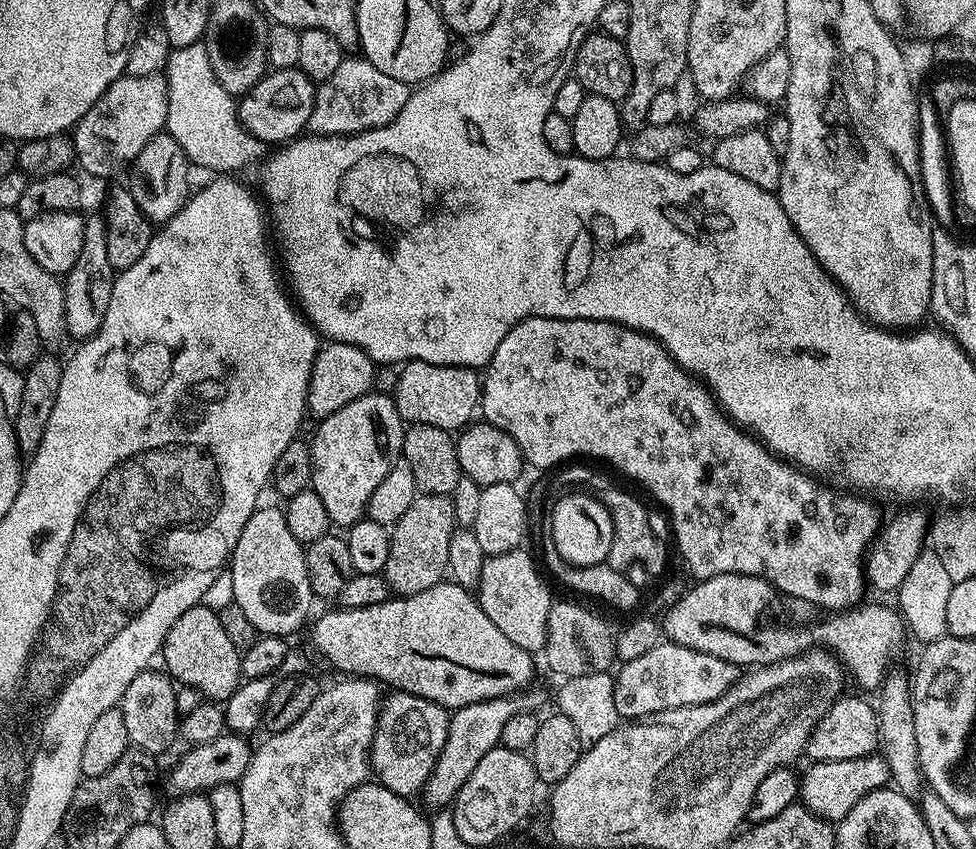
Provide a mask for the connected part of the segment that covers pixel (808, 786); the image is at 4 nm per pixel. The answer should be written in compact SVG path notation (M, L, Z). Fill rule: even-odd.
M880 754L846 758L842 762L822 760L813 763L811 767L808 773L803 773L800 781L799 799L815 816L829 822L846 818L846 814L850 814L850 810L854 810L854 806L866 798L866 794L885 787L890 780L887 763Z

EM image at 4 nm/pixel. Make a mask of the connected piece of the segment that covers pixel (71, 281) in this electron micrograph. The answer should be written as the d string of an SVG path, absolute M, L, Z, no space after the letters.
M89 215L82 230L82 251L62 280L66 302L66 326L71 339L76 339L76 342L89 340L102 326L117 275L117 269L110 266L110 254L106 251L106 222L103 215Z

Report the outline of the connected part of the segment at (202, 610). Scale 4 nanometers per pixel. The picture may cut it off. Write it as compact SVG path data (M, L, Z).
M196 604L166 634L162 649L163 667L177 685L198 690L201 697L212 702L225 702L242 683L240 658L242 653L230 642L226 630L222 630L219 612Z

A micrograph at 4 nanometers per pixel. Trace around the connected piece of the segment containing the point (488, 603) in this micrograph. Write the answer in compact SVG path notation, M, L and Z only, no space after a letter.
M521 546L506 554L485 559L478 599L490 622L494 622L494 626L498 626L498 630L502 630L502 634L506 634L510 642L514 642L514 646L522 646L522 650L540 654L548 643L548 619L554 595L548 589L549 581L540 577L540 572L526 549L527 547Z

